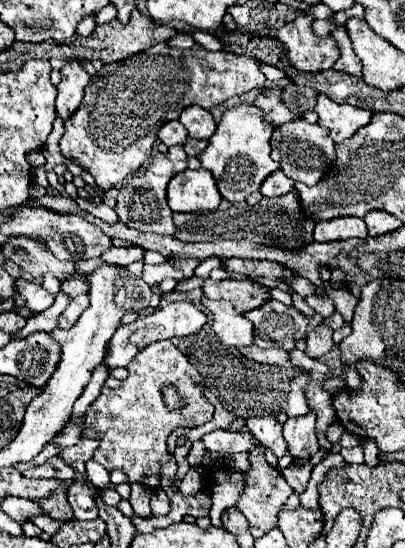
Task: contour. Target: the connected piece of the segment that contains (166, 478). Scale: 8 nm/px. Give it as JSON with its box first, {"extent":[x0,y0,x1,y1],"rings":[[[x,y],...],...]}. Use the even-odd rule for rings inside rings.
{"extent":[81,341,213,531],"rings":[[[159,341],[153,343],[149,347],[145,347],[143,351],[139,351],[139,355],[129,363],[129,377],[123,381],[123,385],[119,389],[109,389],[109,387],[101,387],[99,397],[91,403],[91,407],[85,413],[85,429],[83,429],[83,437],[81,439],[97,439],[99,447],[95,449],[93,459],[97,463],[101,463],[107,471],[111,469],[121,469],[129,483],[141,483],[149,489],[161,489],[167,493],[169,503],[171,503],[171,511],[165,517],[131,517],[137,531],[151,531],[151,527],[167,527],[171,523],[181,521],[185,515],[193,515],[193,517],[207,517],[209,509],[211,509],[211,485],[213,485],[213,471],[205,471],[205,485],[195,493],[195,495],[185,495],[177,489],[173,489],[173,483],[177,479],[177,463],[173,459],[173,455],[169,453],[167,447],[167,439],[169,435],[179,429],[179,427],[199,427],[207,421],[213,419],[213,405],[209,403],[209,399],[205,397],[203,389],[205,389],[205,381],[203,377],[197,373],[197,369],[187,361],[185,353],[179,351],[171,341]],[[165,387],[173,387],[179,397],[183,399],[183,407],[179,409],[167,409],[165,405],[165,397],[163,397],[163,389]]]}

